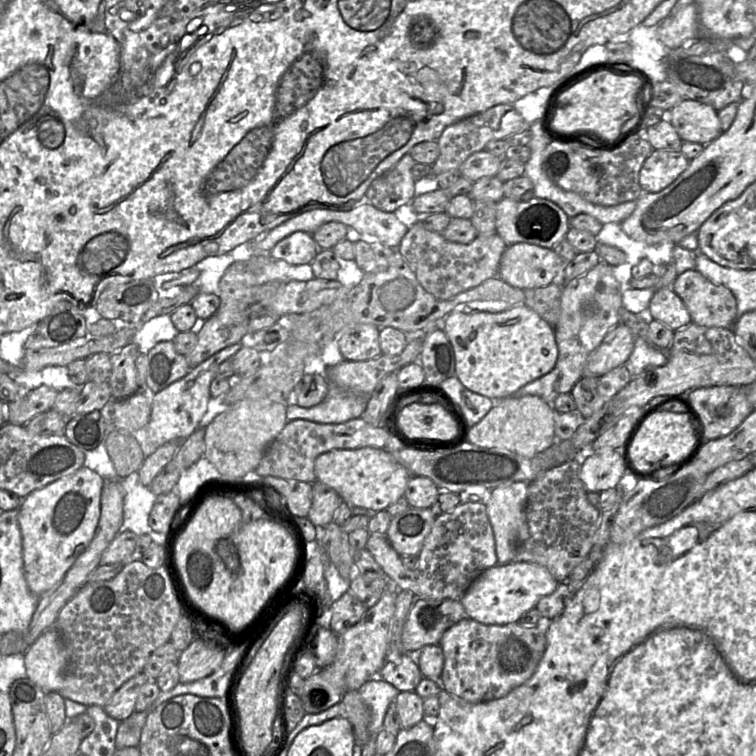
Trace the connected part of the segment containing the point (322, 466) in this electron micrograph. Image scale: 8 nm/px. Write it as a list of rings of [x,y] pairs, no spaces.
[[[383,448],[333,449],[319,455],[314,461],[317,481],[334,489],[344,503],[373,511],[386,510],[404,496],[411,477],[409,471]]]

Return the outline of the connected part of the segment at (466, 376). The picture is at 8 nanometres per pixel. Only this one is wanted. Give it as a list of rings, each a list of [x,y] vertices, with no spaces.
[[[525,304],[513,305],[501,312],[450,312],[438,326],[451,342],[455,375],[469,390],[493,400],[511,397],[524,385],[549,373],[558,359],[554,328]]]

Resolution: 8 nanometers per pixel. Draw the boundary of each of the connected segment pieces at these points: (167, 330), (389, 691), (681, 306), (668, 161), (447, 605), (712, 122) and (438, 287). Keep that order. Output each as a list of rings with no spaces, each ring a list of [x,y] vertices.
[[[170,314],[159,315],[142,325],[135,332],[131,342],[136,344],[141,354],[149,351],[161,341],[172,341],[179,333],[173,325]]]
[[[379,671],[379,676],[364,683],[358,689],[358,692],[371,710],[371,721],[368,725],[369,734],[377,735],[378,732],[383,728],[383,720],[390,703],[395,700],[400,691],[390,683],[386,682],[384,679],[382,679],[380,677]]]
[[[658,288],[648,308],[649,320],[657,320],[677,331],[692,323],[691,316],[681,298],[672,288]]]
[[[653,150],[642,165],[639,182],[643,192],[657,193],[668,187],[689,166],[690,160],[680,151]]]
[[[416,598],[403,628],[402,651],[416,655],[426,645],[439,644],[444,632],[466,617],[460,600]]]
[[[684,99],[671,111],[671,124],[683,142],[707,145],[723,133],[718,111],[708,104]]]
[[[417,222],[408,229],[398,250],[422,287],[437,299],[447,300],[498,276],[500,260],[507,246],[497,233],[478,235],[469,244],[451,242],[441,233],[429,231]]]

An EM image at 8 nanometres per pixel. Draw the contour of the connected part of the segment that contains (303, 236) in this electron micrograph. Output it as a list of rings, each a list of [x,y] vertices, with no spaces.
[[[297,231],[280,240],[269,252],[272,259],[281,259],[291,265],[311,264],[319,248],[312,234]]]

